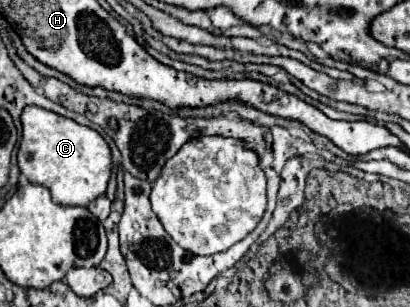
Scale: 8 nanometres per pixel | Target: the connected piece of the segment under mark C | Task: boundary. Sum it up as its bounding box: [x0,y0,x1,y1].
[18,105,112,207]

